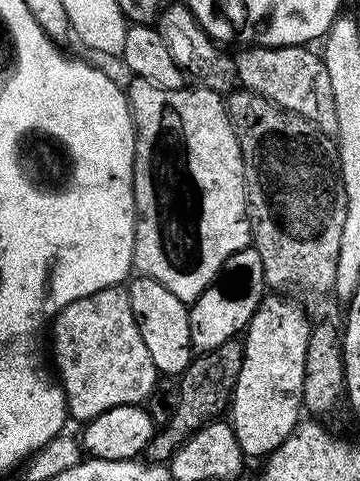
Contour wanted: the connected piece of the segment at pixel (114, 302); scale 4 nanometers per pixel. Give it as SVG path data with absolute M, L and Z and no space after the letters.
M114 285L93 295L85 295L85 299L77 299L69 303L69 307L62 309L49 329L49 349L50 352L51 349L55 352L53 365L57 370L57 380L63 386L63 395L67 399L68 414L74 420L76 417L79 423L92 421L97 415L113 407L143 405L146 397L155 389L157 370L153 359L149 359L145 339L141 339L141 331L137 327L137 319L133 315L129 295L123 285Z

